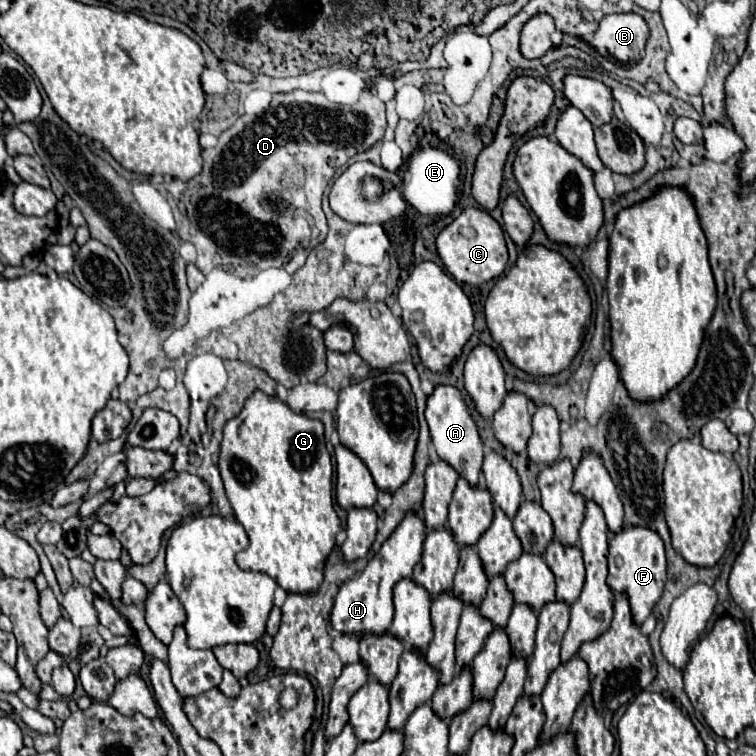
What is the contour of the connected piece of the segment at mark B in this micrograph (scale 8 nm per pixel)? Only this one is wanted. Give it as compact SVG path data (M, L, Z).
M608 14L602 18L596 34L588 40L600 52L608 50L618 62L634 64L644 56L650 30L640 14Z

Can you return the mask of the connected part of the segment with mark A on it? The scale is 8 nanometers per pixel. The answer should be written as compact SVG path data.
M438 384L426 400L424 416L426 416L426 422L430 426L432 444L438 452L438 456L448 460L456 468L456 472L460 476L464 476L470 484L478 484L480 482L482 458L484 458L484 444L482 444L478 426L470 416L470 410L466 406L466 400L464 400L462 392L456 386Z

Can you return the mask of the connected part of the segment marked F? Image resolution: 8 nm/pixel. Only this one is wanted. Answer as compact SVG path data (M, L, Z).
M624 526L620 532L610 534L608 550L608 586L614 594L628 592L632 616L638 624L642 624L646 616L652 612L654 604L660 600L666 582L664 542L656 530L650 530L646 526Z

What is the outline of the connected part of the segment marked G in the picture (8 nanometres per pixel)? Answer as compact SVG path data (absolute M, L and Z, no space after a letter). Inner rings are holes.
M254 392L254 396L250 396L246 400L244 410L224 426L224 440L222 440L222 450L220 450L220 462L218 462L218 466L220 466L220 474L222 474L222 480L224 480L226 496L228 496L230 504L232 504L234 516L244 526L244 530L246 530L246 534L250 538L250 546L236 556L236 564L242 570L254 570L254 572L268 574L288 594L314 594L314 592L318 592L318 588L324 582L324 562L326 562L326 558L330 556L330 552L336 546L336 532L342 530L340 518L338 518L338 514L334 512L334 506L332 506L332 460L330 460L330 454L326 450L326 444L324 444L324 426L322 426L322 422L314 420L314 418L308 418L304 414L292 412L276 396L270 398L270 396L262 394L262 392Z

